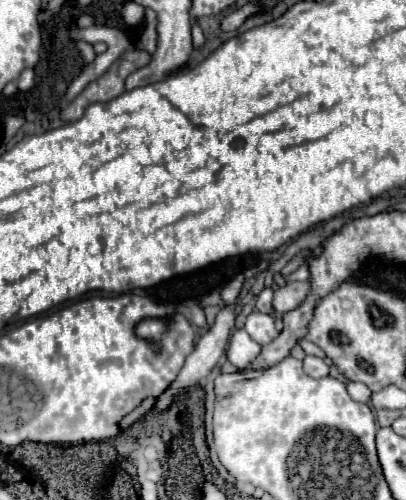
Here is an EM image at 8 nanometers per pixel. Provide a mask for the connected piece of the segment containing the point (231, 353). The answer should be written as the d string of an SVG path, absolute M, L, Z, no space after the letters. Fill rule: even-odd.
M234 330L230 340L228 340L228 348L226 348L226 360L234 366L234 368L250 368L252 362L256 360L256 356L260 354L262 346L256 344L244 330Z

